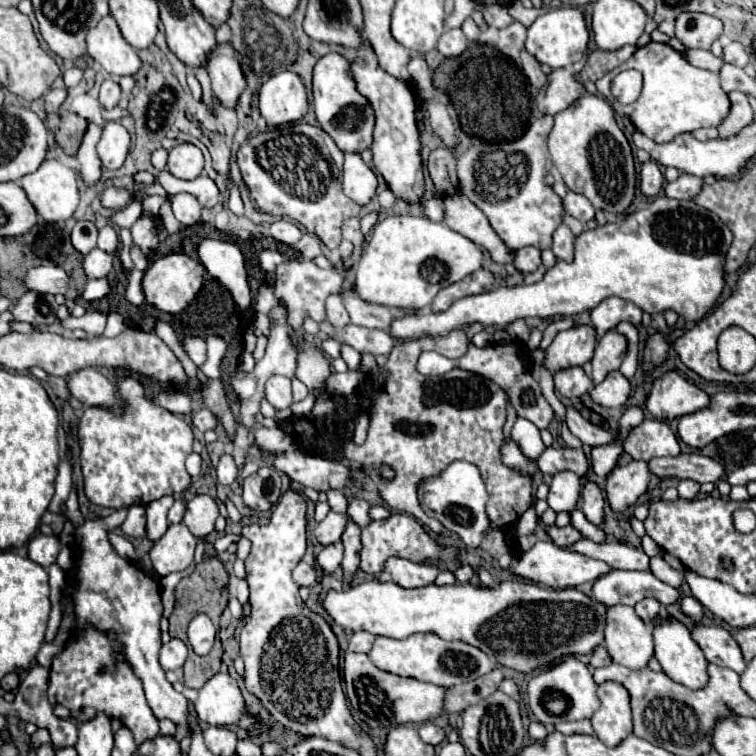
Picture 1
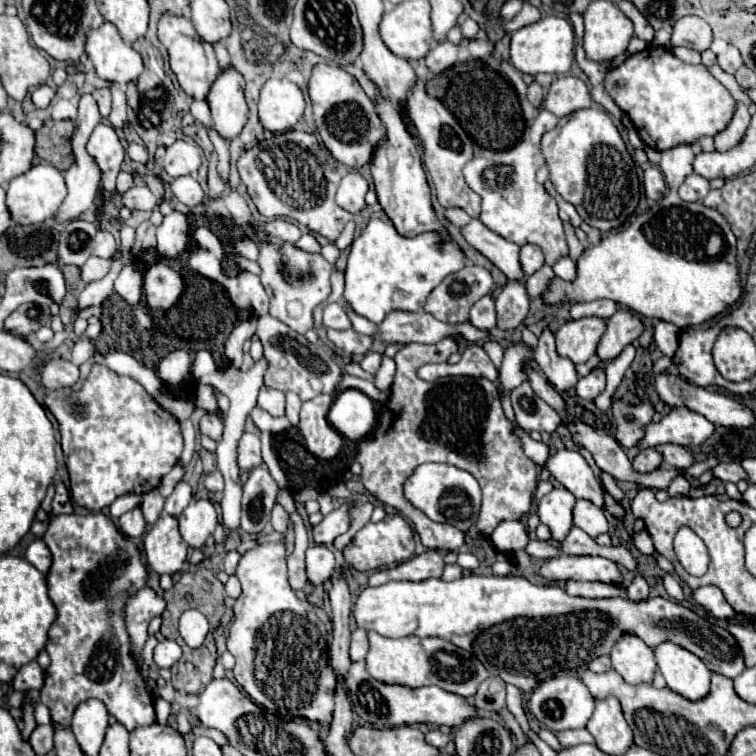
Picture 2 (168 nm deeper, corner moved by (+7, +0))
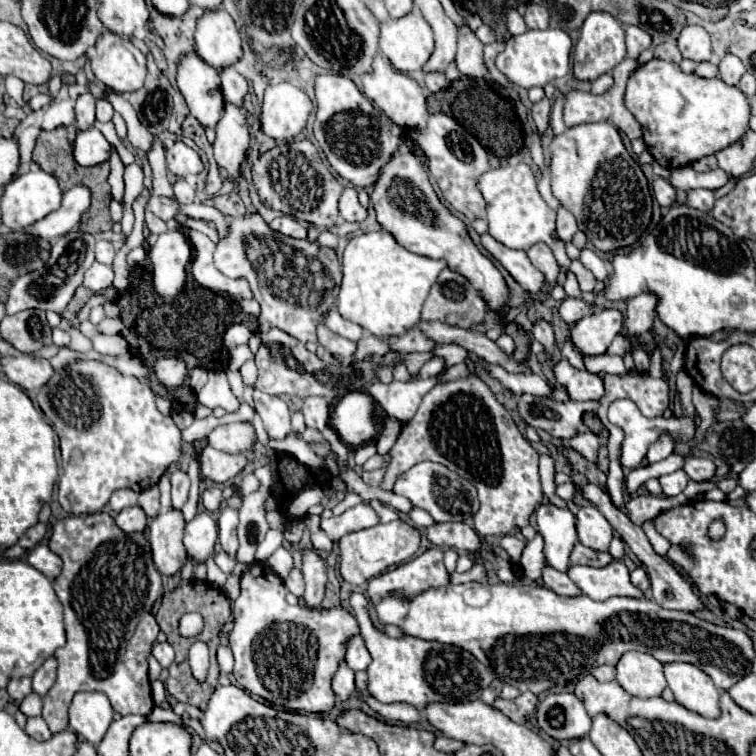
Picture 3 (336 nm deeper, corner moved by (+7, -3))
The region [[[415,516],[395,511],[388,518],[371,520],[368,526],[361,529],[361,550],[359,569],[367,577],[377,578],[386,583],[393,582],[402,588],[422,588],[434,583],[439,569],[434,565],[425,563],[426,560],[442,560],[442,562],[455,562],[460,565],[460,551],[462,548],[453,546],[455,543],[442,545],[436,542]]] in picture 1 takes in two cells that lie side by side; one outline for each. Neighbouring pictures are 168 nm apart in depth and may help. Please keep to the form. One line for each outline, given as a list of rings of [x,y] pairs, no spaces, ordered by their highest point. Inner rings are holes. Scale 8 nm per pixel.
[[[395,511],[382,520],[371,520],[368,526],[361,529],[359,569],[364,571],[367,577],[376,578],[383,570],[384,561],[389,556],[400,556],[419,564],[425,563],[426,560],[442,560],[442,562],[455,562],[457,566],[460,565],[460,551],[462,551],[460,544],[459,547],[453,546],[455,543],[443,546],[424,529],[424,525],[415,516],[400,511]]]
[[[389,556],[384,561],[383,570],[378,574],[378,581],[393,582],[402,588],[422,588],[434,583],[439,569],[428,563],[419,564],[400,556]]]

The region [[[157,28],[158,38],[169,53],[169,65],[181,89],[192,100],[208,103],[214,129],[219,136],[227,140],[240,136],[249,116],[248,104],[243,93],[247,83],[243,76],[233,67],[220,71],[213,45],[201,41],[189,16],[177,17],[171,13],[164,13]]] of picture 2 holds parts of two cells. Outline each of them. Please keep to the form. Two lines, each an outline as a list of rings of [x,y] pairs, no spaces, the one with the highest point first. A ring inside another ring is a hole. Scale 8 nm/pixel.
[[[164,13],[157,25],[158,38],[168,51],[169,65],[185,94],[194,101],[206,101],[211,86],[219,77],[220,68],[213,45],[201,41],[189,16]]]
[[[230,67],[220,71],[206,100],[215,131],[227,140],[240,136],[248,120],[249,108],[244,88],[247,88],[247,83],[243,76]]]

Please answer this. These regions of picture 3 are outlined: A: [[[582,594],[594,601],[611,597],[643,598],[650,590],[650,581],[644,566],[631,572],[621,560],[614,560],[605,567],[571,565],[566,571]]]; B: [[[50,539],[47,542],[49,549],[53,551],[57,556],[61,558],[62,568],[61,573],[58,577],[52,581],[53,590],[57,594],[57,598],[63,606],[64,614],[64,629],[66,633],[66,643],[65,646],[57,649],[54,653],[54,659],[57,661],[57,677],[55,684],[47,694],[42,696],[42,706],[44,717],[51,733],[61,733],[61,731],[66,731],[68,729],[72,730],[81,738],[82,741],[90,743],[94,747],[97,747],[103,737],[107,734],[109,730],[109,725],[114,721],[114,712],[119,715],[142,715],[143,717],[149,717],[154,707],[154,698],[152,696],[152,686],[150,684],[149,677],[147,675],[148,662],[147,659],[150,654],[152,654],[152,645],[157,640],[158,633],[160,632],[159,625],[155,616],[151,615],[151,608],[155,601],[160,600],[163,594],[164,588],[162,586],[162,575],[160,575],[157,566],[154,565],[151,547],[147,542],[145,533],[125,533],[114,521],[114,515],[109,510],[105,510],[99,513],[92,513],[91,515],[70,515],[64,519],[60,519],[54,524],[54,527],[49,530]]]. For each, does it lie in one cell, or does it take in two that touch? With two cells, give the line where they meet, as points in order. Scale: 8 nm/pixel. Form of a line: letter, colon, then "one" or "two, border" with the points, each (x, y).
A: two, border (630, 572), (629, 579), (645, 594)
B: two, border (114, 711), (102, 692), (79, 691), (68, 706), (69, 728)

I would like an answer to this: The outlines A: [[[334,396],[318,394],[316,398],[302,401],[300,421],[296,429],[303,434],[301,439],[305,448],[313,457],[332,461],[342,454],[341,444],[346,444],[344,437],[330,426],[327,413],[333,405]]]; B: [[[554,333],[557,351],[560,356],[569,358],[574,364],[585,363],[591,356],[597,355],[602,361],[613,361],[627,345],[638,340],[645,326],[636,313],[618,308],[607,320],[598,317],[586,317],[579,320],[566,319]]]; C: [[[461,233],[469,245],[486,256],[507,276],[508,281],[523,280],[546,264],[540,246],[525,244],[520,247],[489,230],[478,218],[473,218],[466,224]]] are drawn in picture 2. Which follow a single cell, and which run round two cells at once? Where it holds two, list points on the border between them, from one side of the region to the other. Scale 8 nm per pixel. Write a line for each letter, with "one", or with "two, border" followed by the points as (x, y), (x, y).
A: one
B: two, border (607, 320), (605, 331), (596, 347), (596, 354)
C: two, border (520, 247), (520, 266), (526, 276)

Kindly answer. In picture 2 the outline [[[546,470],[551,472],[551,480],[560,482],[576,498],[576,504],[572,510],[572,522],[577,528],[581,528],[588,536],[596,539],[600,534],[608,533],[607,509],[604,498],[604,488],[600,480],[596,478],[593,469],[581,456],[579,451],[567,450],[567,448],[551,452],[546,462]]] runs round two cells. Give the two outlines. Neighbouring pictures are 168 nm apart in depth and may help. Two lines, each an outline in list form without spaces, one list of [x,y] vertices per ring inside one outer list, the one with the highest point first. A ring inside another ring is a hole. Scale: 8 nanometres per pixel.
[[[579,451],[551,452],[545,468],[551,472],[551,480],[560,482],[576,499],[589,500],[597,509],[607,511],[602,483]]]
[[[576,499],[572,510],[572,522],[588,536],[596,539],[600,534],[608,533],[606,513],[607,511],[597,509],[597,506],[594,506],[589,500]]]

